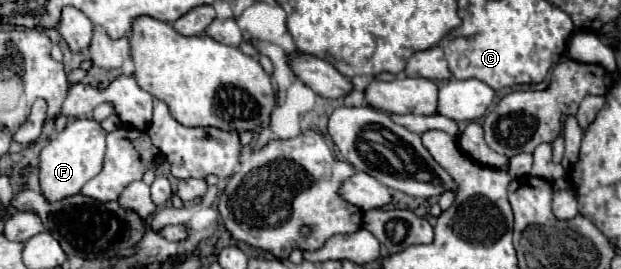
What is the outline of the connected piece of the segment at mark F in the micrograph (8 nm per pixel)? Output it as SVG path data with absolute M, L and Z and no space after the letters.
M94 118L72 120L40 154L40 186L46 198L68 198L68 194L78 194L82 186L102 170L102 160L106 152L106 130Z

